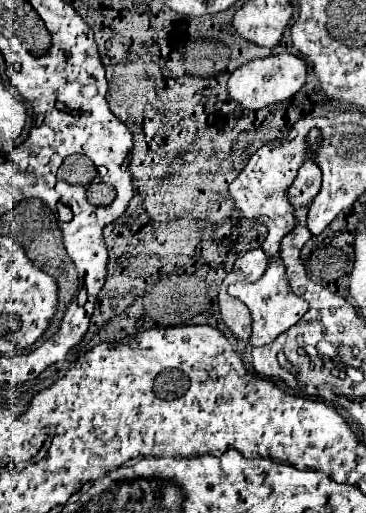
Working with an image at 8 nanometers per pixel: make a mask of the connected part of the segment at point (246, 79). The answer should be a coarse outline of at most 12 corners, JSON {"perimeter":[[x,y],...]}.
{"perimeter":[[272,54],[236,68],[228,92],[260,110],[304,86],[306,60]]}

